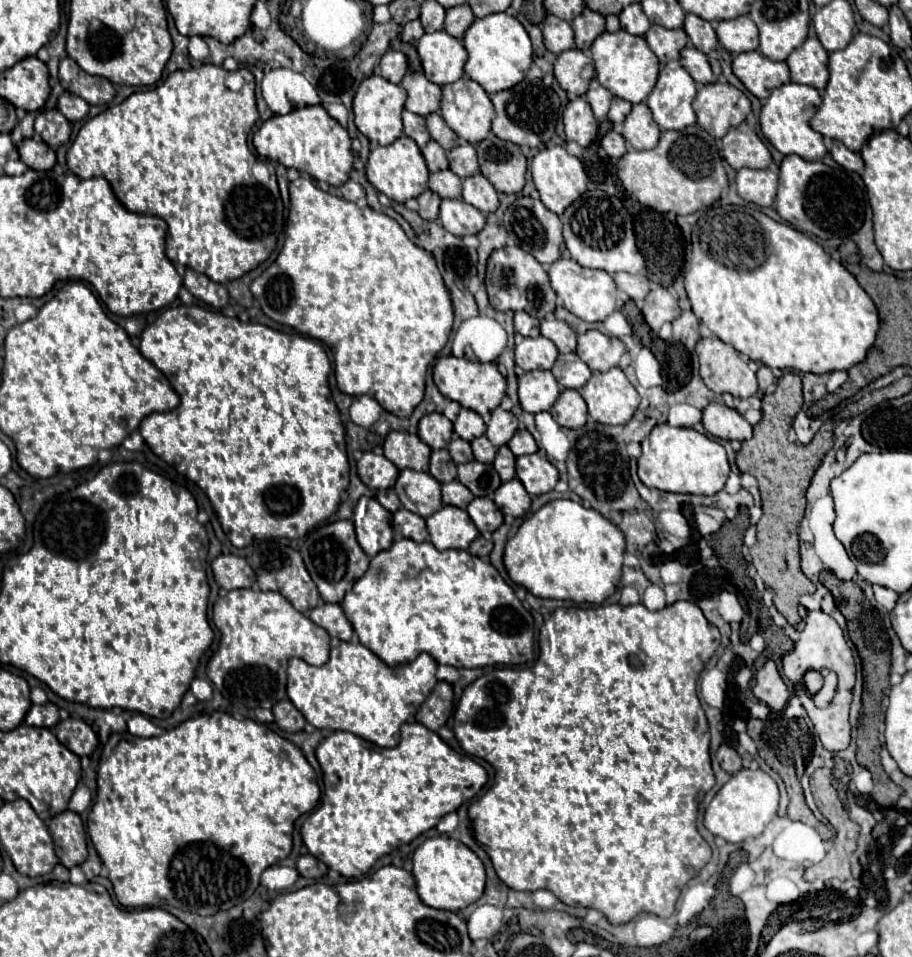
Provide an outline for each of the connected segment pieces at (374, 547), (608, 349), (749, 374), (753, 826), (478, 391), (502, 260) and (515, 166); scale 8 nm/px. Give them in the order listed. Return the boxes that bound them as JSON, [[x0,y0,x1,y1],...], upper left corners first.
[[352,496,392,558],[576,330,626,372],[696,338,756,398],[704,768,778,844],[432,356,506,416],[486,246,556,320],[476,134,526,192]]

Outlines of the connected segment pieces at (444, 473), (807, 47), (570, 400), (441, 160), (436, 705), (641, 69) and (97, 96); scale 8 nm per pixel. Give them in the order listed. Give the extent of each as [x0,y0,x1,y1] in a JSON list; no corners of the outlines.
[[430,450,456,482],[786,38,828,92],[550,390,588,428],[422,140,448,172],[416,682,454,732],[590,30,660,104],[58,58,116,104]]

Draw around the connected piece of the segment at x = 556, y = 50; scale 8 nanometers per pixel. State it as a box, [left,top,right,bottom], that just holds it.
[542,14,574,54]

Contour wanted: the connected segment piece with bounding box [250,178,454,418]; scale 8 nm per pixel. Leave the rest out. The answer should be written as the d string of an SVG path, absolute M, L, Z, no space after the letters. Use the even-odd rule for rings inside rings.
M298 178L294 182L290 182L290 214L288 214L288 222L286 222L286 240L284 246L274 262L274 266L266 272L262 272L250 286L256 302L260 304L262 312L272 318L278 324L286 324L292 326L294 330L298 330L304 336L316 338L320 342L324 342L332 354L334 354L334 374L336 374L336 384L338 390L350 396L358 396L358 394L366 394L378 400L378 404L386 410L396 414L398 418L408 418L410 412L420 404L422 396L424 396L424 378L426 378L426 370L432 364L432 360L436 358L436 354L446 346L450 330L452 330L452 320L454 320L454 312L452 312L452 302L450 302L450 294L442 282L442 276L436 268L434 258L418 248L406 234L404 230L398 226L396 220L388 218L386 214L374 212L372 208L358 208L356 204L336 198L328 192L322 192L318 186L312 184L312 180L308 178Z

